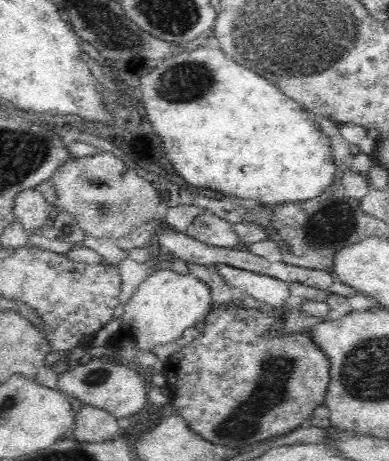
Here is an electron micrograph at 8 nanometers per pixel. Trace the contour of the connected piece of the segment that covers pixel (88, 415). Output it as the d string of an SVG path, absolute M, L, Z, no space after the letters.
M84 404L75 415L74 439L80 442L100 442L118 437L118 419L104 408Z

